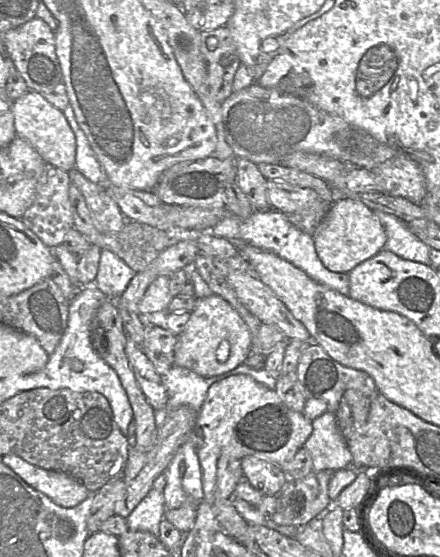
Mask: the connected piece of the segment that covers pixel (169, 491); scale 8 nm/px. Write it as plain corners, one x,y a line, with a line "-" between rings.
192,442
188,449
178,449
163,473
166,477
166,483
162,492
164,496
165,510
177,509
187,500
193,501
196,505
202,501
203,490
201,469
197,453

